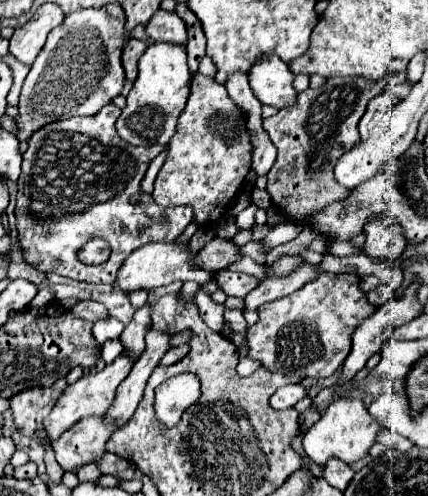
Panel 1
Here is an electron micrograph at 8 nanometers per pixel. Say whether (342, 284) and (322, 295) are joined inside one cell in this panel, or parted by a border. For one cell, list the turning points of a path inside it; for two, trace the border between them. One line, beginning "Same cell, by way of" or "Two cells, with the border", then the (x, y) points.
Same cell, by way of (330, 290)

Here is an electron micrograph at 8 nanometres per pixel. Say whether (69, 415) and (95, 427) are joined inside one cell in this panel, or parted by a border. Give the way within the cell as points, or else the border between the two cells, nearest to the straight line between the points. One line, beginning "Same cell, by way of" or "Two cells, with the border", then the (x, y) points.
Two cells, with the border (51, 442), (58, 440), (64, 432), (70, 430), (74, 424), (84, 420), (84, 418), (89, 418), (90, 416), (105, 417)

